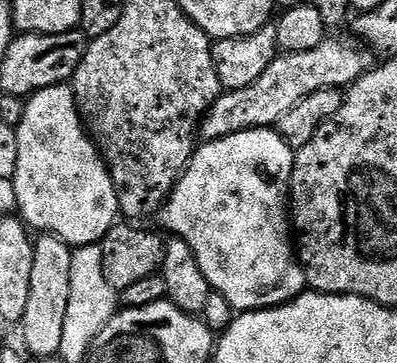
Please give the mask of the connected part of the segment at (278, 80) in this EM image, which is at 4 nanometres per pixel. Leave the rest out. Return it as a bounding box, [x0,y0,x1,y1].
[198,38,373,141]

